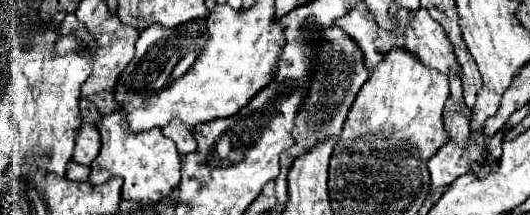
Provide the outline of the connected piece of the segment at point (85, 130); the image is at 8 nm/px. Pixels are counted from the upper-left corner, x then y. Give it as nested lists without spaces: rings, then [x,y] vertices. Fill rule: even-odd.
[[[81,100],[81,126],[75,138],[75,152],[71,158],[73,162],[91,164],[93,158],[99,154],[101,138],[99,138],[97,122],[99,122],[99,114],[95,114],[95,108],[87,100]]]

